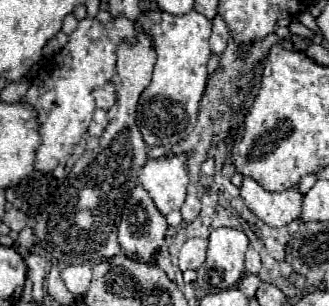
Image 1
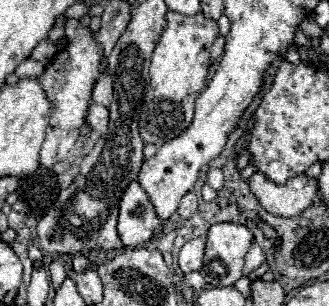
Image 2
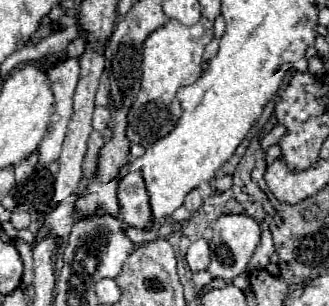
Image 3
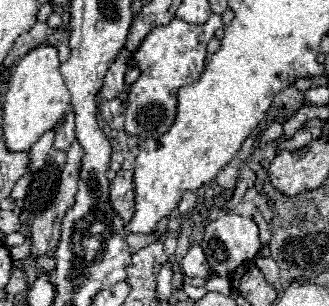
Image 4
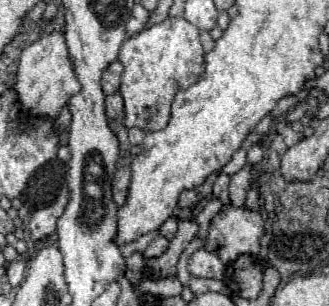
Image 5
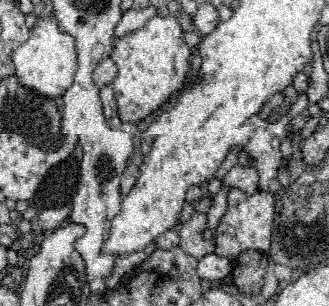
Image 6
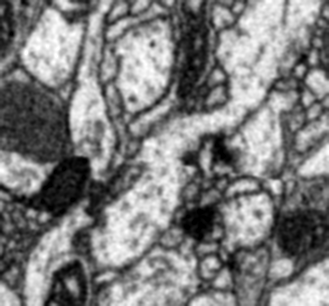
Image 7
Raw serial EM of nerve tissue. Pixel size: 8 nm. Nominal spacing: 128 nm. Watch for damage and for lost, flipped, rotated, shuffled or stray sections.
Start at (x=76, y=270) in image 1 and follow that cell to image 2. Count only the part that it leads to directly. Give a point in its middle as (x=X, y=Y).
(x=90, y=289)

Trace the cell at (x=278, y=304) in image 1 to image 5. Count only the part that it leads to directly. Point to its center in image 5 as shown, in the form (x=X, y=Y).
(x=244, y=276)

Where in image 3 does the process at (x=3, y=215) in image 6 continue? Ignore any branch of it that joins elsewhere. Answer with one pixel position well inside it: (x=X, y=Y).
(x=20, y=219)

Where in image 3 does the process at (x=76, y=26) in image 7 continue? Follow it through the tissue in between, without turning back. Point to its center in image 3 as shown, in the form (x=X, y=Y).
(x=15, y=125)

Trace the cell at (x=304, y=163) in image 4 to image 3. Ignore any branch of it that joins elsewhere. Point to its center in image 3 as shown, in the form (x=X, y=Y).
(x=290, y=187)

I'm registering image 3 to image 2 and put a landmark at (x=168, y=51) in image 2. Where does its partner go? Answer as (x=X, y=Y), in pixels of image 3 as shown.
(x=162, y=54)

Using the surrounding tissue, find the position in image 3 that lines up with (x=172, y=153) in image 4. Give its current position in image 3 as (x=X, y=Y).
(x=178, y=150)

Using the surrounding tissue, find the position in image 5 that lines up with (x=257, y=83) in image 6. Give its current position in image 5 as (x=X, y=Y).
(x=266, y=83)

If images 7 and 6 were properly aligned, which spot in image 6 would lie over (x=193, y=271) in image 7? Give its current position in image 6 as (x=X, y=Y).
(x=194, y=271)

